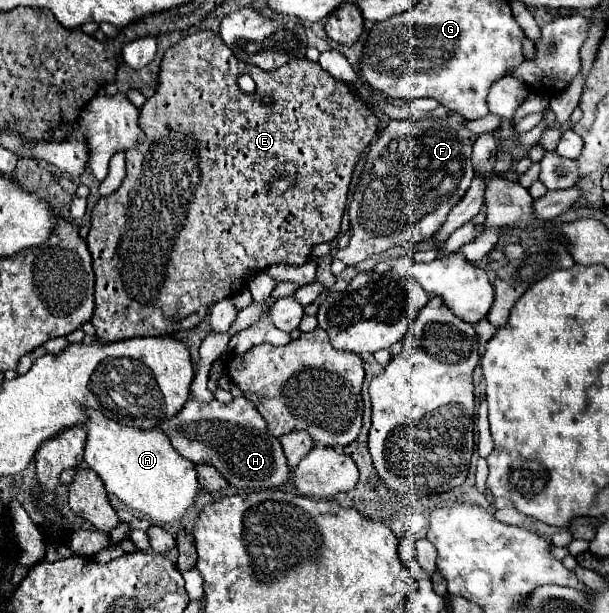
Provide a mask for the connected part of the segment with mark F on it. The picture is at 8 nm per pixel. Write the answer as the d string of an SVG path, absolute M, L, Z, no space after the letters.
M460 113L444 119L410 117L390 121L368 151L360 183L350 203L350 243L334 253L334 259L356 265L372 255L402 243L418 243L432 237L448 211L464 197L474 179L470 163L476 135L464 127Z

